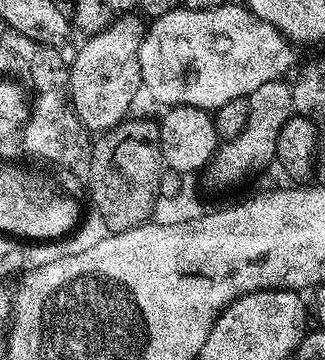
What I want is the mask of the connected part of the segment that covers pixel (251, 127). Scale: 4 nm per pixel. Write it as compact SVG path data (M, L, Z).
M278 80L262 84L248 97L247 125L243 132L229 142L221 142L213 153L213 158L203 171L205 186L209 190L225 190L228 186L237 186L245 182L256 170L274 165L276 159L276 141L283 124L295 114L293 108L293 88L288 81Z

